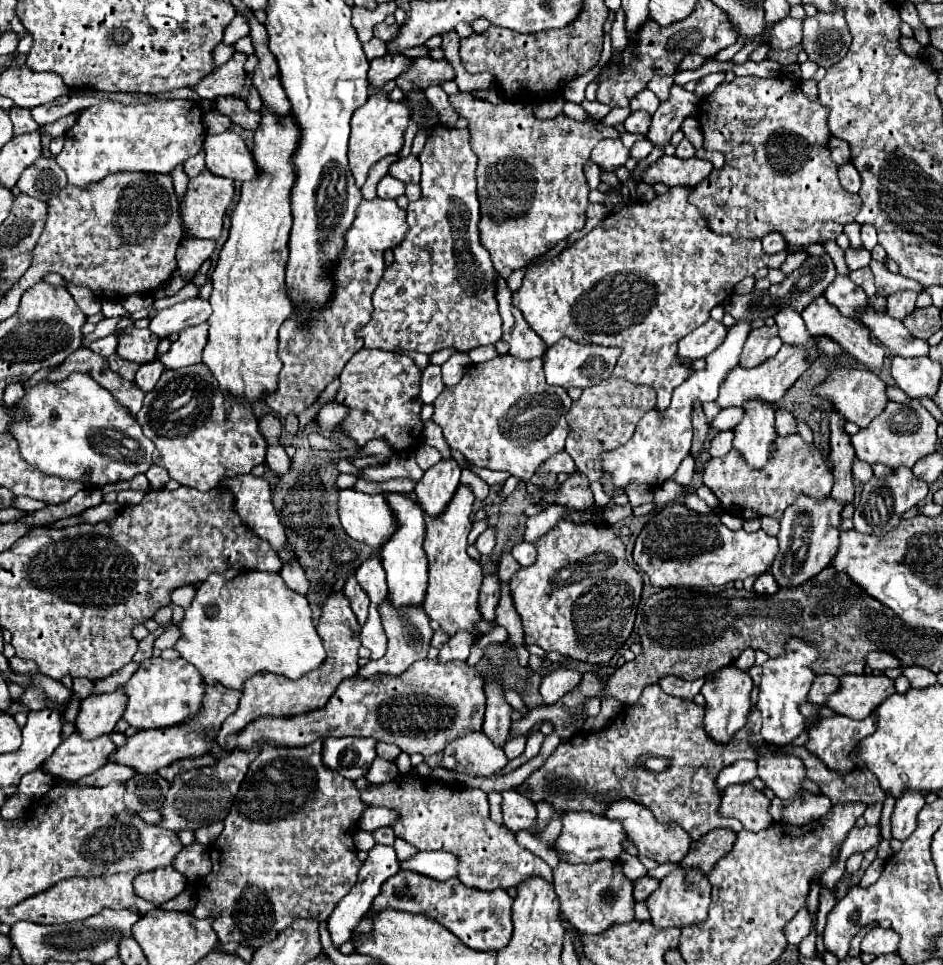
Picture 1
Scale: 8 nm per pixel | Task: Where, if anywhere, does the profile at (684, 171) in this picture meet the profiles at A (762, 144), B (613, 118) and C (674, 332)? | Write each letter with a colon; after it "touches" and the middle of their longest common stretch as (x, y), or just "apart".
A: touches (704, 179)
B: apart
C: touches (681, 185)

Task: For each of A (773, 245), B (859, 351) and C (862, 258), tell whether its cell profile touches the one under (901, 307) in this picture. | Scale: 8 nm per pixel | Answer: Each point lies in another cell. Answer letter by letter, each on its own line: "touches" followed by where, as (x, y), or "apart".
A: apart
B: apart
C: apart

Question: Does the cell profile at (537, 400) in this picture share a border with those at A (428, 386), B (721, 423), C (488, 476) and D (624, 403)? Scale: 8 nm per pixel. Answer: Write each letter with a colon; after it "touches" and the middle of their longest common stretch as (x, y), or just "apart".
A: touches (439, 394)
B: apart
C: touches (490, 469)
D: touches (567, 425)

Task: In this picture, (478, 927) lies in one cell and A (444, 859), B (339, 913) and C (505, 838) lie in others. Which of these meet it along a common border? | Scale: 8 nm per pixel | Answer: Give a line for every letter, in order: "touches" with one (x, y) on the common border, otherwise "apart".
A: touches (427, 876)
B: touches (380, 889)
C: touches (478, 888)

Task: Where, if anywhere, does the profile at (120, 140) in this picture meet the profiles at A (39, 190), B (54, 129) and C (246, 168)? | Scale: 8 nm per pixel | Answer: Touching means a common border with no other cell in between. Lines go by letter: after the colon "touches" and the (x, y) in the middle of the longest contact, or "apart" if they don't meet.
A: touches (62, 168)
B: touches (71, 126)
C: touches (203, 141)

